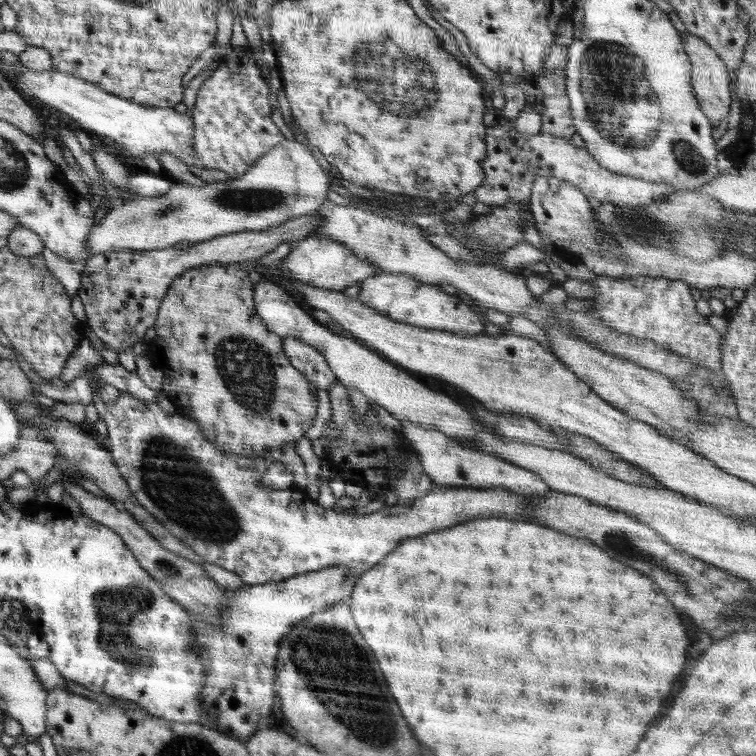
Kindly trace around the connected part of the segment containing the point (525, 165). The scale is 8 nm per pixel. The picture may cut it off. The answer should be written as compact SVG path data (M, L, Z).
M501 109L487 110L483 123L485 124L486 138L486 159L482 162L484 168L484 181L480 187L473 191L475 198L478 202L484 202L487 206L496 207L504 206L504 204L522 204L522 206L529 206L532 184L539 177L555 177L569 184L576 186L580 189L584 196L588 199L596 198L602 204L612 204L620 207L644 206L651 200L658 197L667 197L674 193L680 193L682 190L674 189L670 185L664 183L652 183L641 179L636 179L630 176L623 176L606 170L598 165L592 156L585 150L584 147L576 147L571 142L566 142L566 139L555 137L554 135L543 133L540 131L538 134L526 137L522 136L516 128L513 120L503 117Z

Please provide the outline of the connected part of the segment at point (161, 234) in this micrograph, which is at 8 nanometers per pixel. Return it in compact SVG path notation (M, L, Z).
M286 139L280 146L268 150L242 177L226 182L212 182L203 187L194 187L186 182L172 181L170 191L162 196L134 196L119 202L110 209L98 225L94 224L88 237L89 257L108 253L112 250L156 250L172 247L177 242L187 240L194 244L212 240L217 235L242 231L260 231L280 226L292 218L311 215L320 209L327 199L332 184L330 174L322 170L314 158L310 147L297 141Z

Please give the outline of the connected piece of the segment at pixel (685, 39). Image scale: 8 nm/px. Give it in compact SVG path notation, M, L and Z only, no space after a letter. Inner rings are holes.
M685 31L681 33L681 39L691 64L691 85L695 97L698 99L702 112L709 118L712 126L717 126L720 120L728 119L730 104L732 104L733 99L732 78L722 59L701 38Z

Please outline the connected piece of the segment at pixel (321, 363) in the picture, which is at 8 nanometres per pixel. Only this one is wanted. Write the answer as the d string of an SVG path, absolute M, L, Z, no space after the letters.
M285 335L283 349L291 365L317 389L328 390L337 380L324 355L313 346Z

